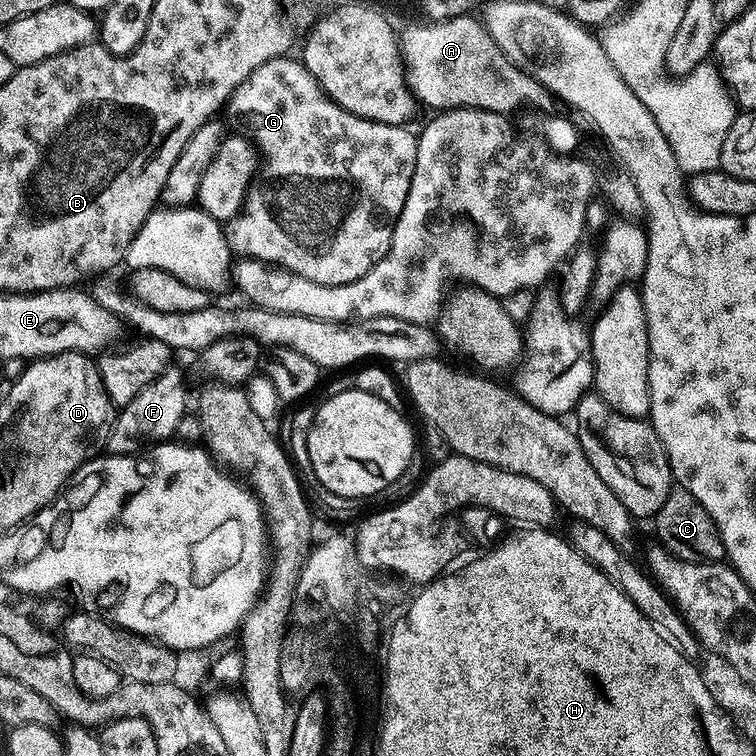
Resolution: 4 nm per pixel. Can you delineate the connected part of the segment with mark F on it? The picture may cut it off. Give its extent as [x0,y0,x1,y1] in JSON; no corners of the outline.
[107,366,188,456]

